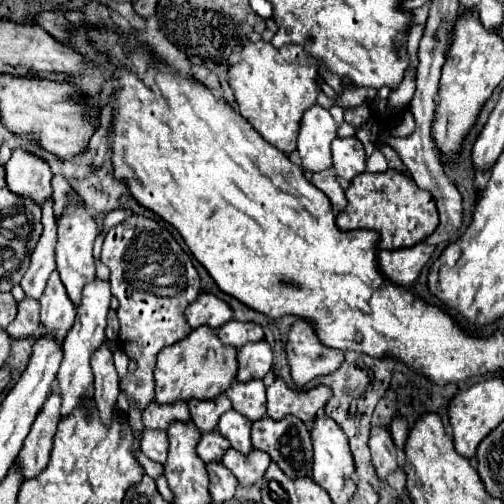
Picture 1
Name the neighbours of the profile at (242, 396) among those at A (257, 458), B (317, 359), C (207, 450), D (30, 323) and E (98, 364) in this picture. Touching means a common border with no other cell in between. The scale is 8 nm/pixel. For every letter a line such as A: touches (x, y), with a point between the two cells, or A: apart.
A: apart
B: apart
C: apart
D: apart
E: apart

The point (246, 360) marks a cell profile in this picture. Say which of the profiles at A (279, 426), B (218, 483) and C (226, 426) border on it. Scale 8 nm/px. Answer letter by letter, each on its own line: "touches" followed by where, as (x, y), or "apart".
A: apart
B: apart
C: apart

